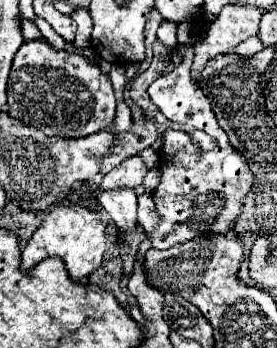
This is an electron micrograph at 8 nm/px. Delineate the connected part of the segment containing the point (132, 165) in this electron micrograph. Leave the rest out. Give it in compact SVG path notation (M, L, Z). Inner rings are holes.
M129 157L123 163L119 163L117 167L113 167L113 171L109 171L103 179L101 179L101 189L111 191L117 187L129 187L135 189L137 185L143 183L143 177L147 173L147 167L143 165L141 157Z

